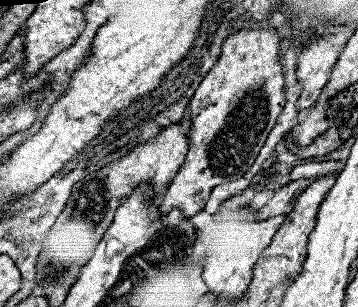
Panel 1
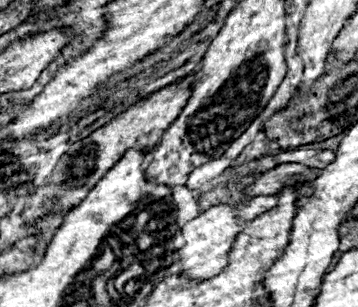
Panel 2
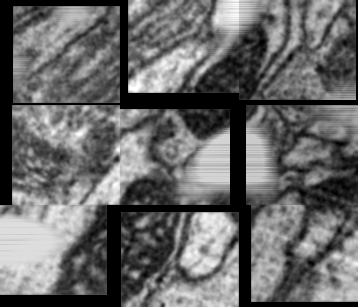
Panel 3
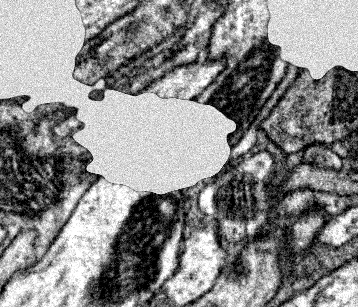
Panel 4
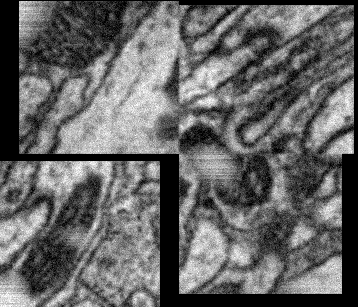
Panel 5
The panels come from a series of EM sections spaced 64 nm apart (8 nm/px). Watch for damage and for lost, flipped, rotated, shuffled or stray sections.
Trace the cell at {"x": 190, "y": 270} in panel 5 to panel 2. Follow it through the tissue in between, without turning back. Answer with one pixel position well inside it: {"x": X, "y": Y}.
{"x": 208, "y": 238}

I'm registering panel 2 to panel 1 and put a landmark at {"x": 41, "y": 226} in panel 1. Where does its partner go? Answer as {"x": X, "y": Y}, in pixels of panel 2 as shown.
{"x": 21, "y": 185}

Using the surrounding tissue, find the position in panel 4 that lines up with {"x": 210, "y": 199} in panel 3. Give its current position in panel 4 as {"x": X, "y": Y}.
{"x": 214, "y": 221}

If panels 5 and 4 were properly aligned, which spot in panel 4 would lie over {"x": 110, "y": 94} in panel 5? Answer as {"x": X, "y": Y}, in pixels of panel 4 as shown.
{"x": 65, "y": 243}

